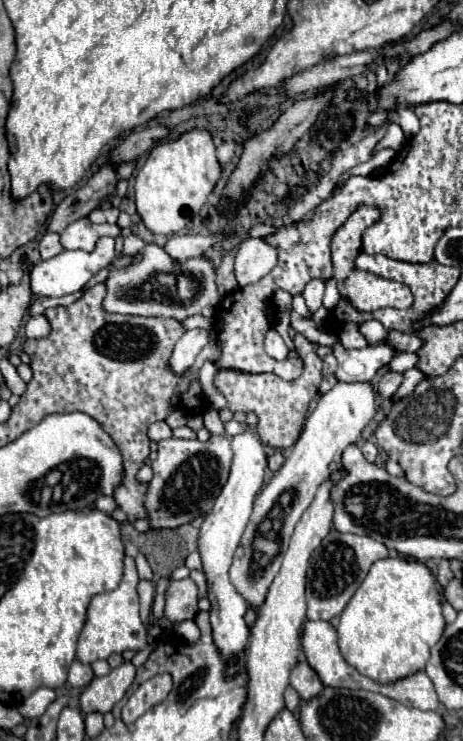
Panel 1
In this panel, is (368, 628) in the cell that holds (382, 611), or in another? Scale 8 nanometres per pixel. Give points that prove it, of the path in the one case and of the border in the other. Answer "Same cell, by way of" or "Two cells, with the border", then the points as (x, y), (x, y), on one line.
Same cell, by way of (378, 622)

